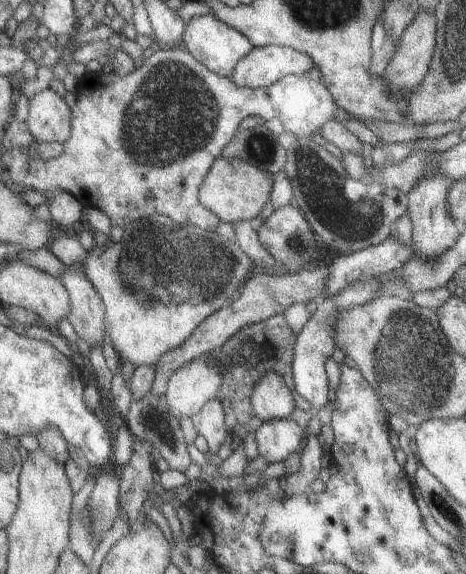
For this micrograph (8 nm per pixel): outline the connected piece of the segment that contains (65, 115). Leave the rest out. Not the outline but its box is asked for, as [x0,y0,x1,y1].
[28,88,74,142]

